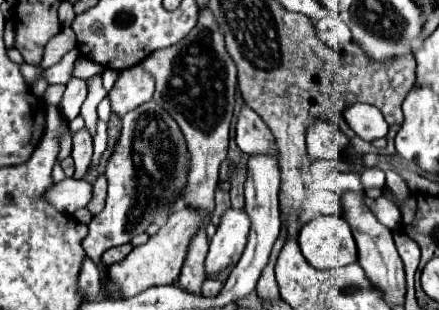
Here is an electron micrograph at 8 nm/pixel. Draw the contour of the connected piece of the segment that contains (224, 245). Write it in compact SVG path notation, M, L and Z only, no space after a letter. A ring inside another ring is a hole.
M229 207L223 213L217 233L209 243L209 255L205 259L207 275L219 273L221 269L241 259L241 253L247 245L249 229L251 229L251 219L245 209Z

